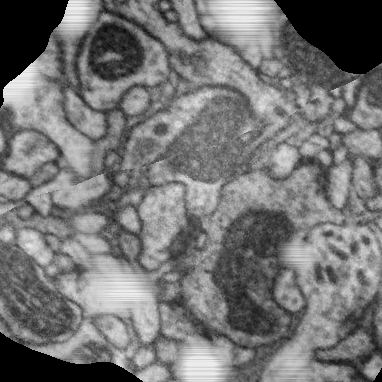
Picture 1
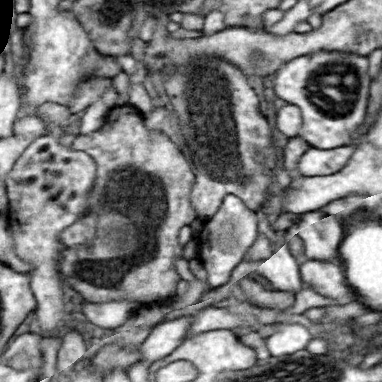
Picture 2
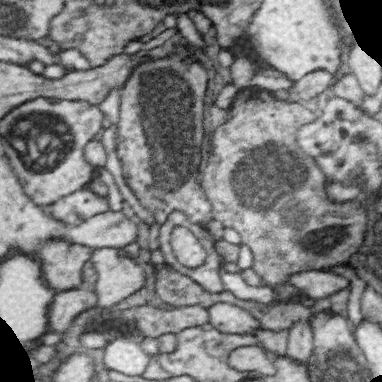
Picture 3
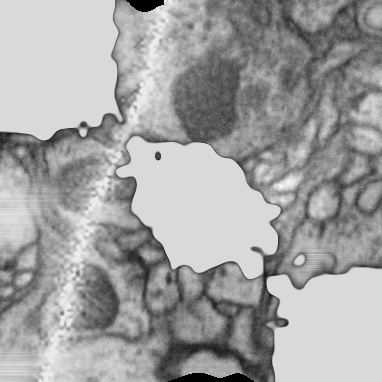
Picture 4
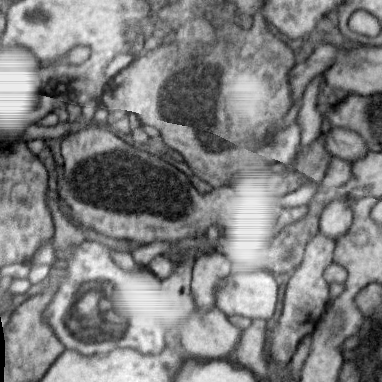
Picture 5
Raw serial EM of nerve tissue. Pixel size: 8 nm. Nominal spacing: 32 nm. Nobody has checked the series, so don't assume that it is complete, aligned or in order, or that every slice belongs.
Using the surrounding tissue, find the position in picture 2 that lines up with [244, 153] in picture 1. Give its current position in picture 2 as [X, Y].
[193, 136]

